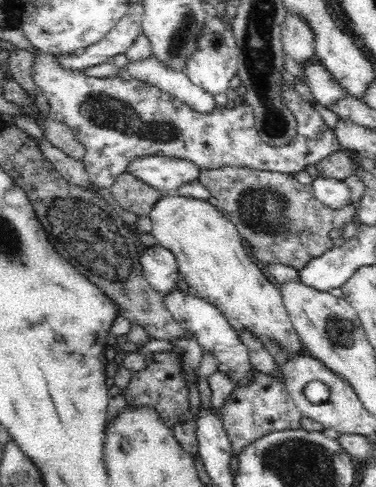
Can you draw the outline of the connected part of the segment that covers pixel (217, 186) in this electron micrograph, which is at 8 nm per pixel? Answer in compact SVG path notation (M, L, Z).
M222 166L218 169L203 170L199 178L200 184L218 199L220 211L237 227L250 254L256 257L261 265L282 263L300 270L308 261L320 257L325 251L333 248L328 233L333 229L342 229L345 224L354 223L355 207L350 203L342 210L328 210L324 203L313 195L311 185L302 185L294 174L280 174L272 171L261 171L240 166Z

